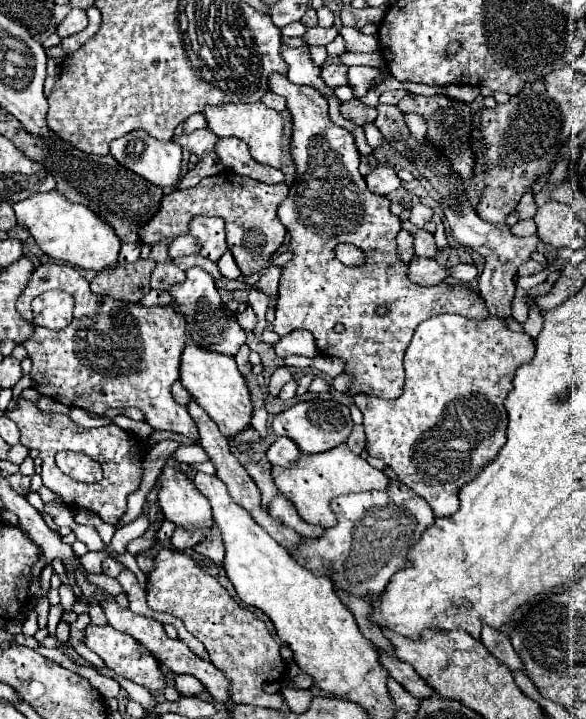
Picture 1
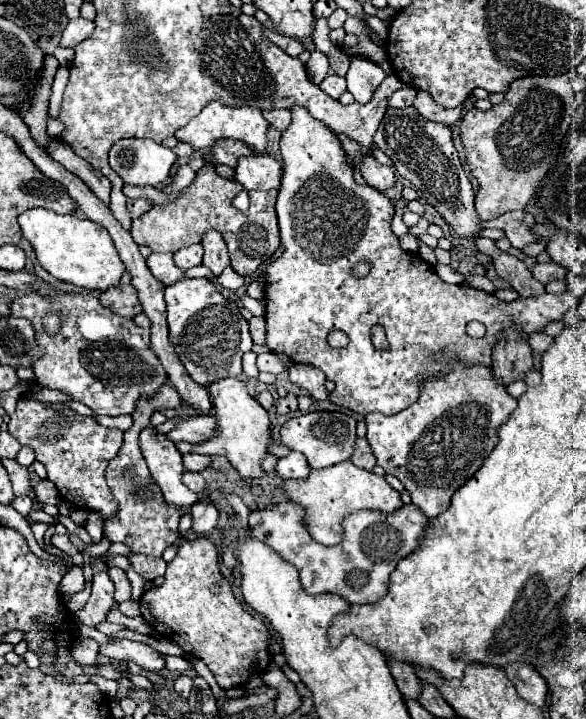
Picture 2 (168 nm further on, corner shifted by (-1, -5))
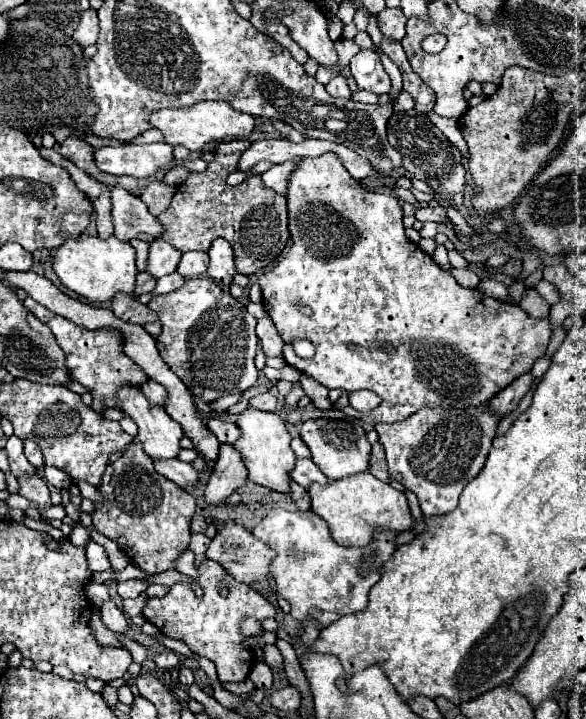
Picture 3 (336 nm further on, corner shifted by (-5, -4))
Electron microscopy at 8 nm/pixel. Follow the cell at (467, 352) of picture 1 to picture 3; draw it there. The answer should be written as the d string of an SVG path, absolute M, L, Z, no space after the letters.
M490 405L468 409L434 407L420 409L398 423L378 423L374 429L384 445L390 477L416 493L424 515L444 515L456 509L464 485L484 467L498 421Z

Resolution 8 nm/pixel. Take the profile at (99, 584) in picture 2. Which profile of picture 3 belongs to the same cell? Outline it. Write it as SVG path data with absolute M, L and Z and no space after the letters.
M112 599L104 601L100 605L100 617L102 621L106 623L106 627L110 627L112 631L118 631L118 633L124 633L128 629L128 619L126 615L116 607L116 603Z

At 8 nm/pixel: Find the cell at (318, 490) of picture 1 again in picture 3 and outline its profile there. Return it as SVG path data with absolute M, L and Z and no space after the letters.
M356 473L338 481L330 481L326 485L312 483L308 487L312 511L320 515L328 527L330 535L338 545L366 545L372 539L372 531L376 527L406 531L412 525L412 515L406 503L406 495L394 489L390 483L376 479L372 473Z

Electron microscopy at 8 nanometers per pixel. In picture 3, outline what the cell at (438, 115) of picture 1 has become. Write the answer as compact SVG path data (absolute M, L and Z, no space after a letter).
M402 91L400 95L398 95L398 99L394 101L394 111L408 111L408 109L412 109L414 107L414 99L410 97L410 93L406 93L406 91Z

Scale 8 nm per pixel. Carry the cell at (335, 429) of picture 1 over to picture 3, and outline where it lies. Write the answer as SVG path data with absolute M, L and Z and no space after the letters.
M308 419L300 423L300 439L308 445L312 453L312 461L318 469L330 479L342 479L360 471L368 471L370 459L370 443L366 441L366 431L354 423L344 419Z

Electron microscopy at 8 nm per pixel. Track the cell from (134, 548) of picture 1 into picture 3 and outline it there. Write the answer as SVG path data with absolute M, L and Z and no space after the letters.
M93 540L86 547L86 559L88 559L90 571L110 571L112 569L110 567L110 559L108 559L104 547L94 543Z

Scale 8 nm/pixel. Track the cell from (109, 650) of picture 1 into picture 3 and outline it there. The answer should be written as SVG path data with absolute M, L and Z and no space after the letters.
M162 651L162 653L158 653L154 657L154 663L158 667L162 667L162 669L172 669L172 667L176 667L180 663L180 659L178 659L178 655L174 651Z

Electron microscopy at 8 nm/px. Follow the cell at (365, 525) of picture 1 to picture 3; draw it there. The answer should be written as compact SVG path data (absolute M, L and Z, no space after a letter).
M272 507L264 519L256 523L252 535L276 551L276 557L270 563L270 573L276 579L278 595L290 603L290 613L298 621L318 619L324 627L336 621L338 617L354 611L362 611L368 605L368 591L370 587L382 577L384 563L388 563L396 551L396 531L392 529L378 529L374 539L364 547L342 547L332 541L326 521L314 511L286 511L280 507Z

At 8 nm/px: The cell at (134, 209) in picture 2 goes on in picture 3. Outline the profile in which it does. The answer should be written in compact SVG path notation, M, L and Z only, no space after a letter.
M152 181L148 183L148 187L142 191L142 201L148 205L148 211L152 215L160 215L172 201L174 195L174 187L170 189L166 183L160 181Z

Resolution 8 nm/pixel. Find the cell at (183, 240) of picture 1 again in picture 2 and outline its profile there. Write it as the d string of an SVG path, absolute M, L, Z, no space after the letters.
M192 244L188 248L182 248L174 254L174 262L178 268L182 270L188 270L192 266L198 266L202 264L202 246L200 244Z

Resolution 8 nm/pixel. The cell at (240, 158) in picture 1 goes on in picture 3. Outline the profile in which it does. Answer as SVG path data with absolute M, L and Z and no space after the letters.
M284 161L284 163L272 165L268 171L264 171L260 175L262 185L266 185L268 189L278 191L278 195L286 195L286 181L288 181L294 165L296 165L294 161Z

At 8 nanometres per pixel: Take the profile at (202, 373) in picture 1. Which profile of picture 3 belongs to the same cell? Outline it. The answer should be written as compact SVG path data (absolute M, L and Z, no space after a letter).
M252 409L252 413L240 413L236 425L240 427L242 435L236 441L236 451L242 455L242 461L248 469L248 479L264 485L272 491L290 493L290 477L288 471L294 467L296 455L290 449L290 433L282 421L282 417L274 411L258 411Z

